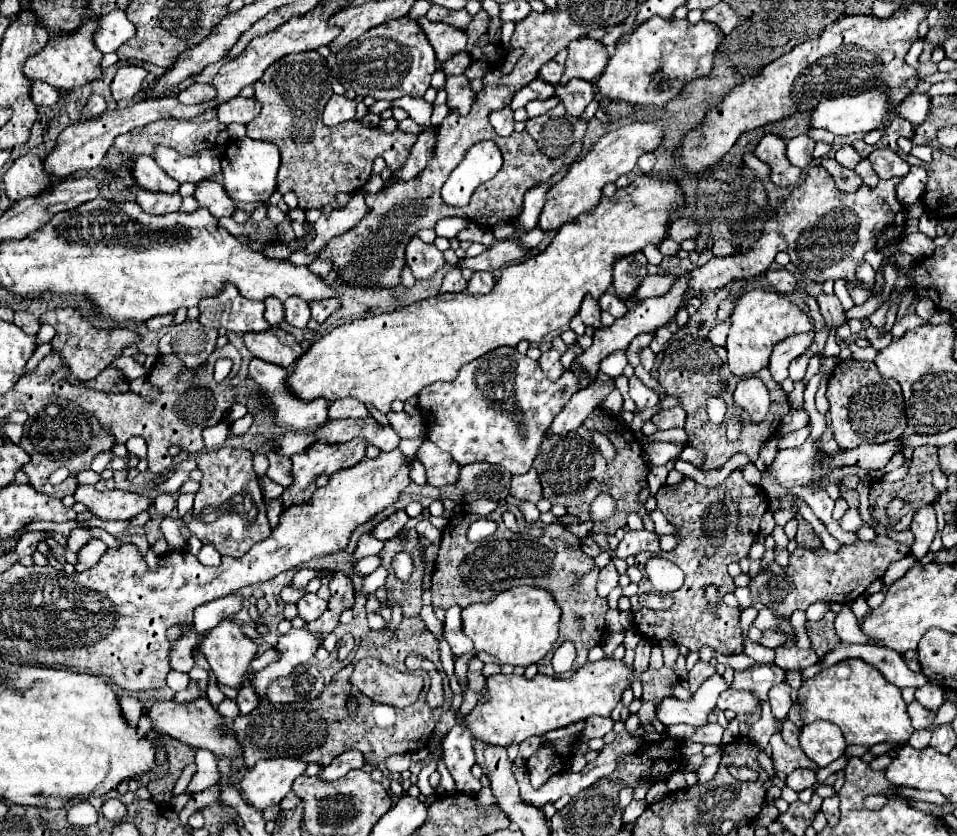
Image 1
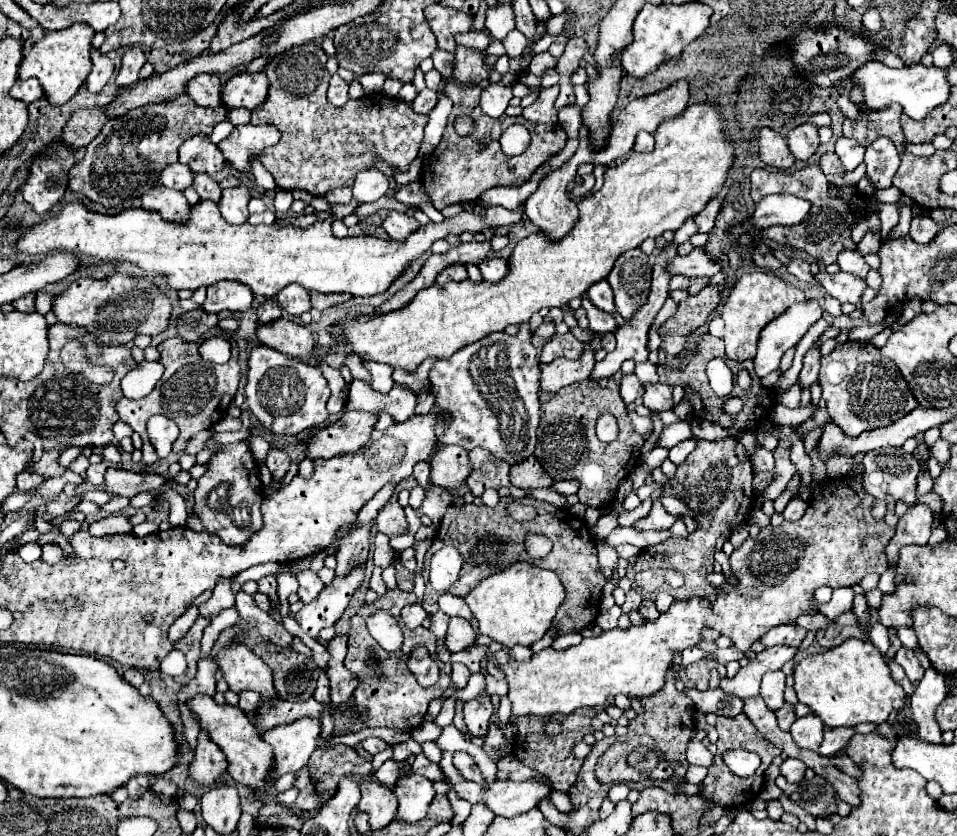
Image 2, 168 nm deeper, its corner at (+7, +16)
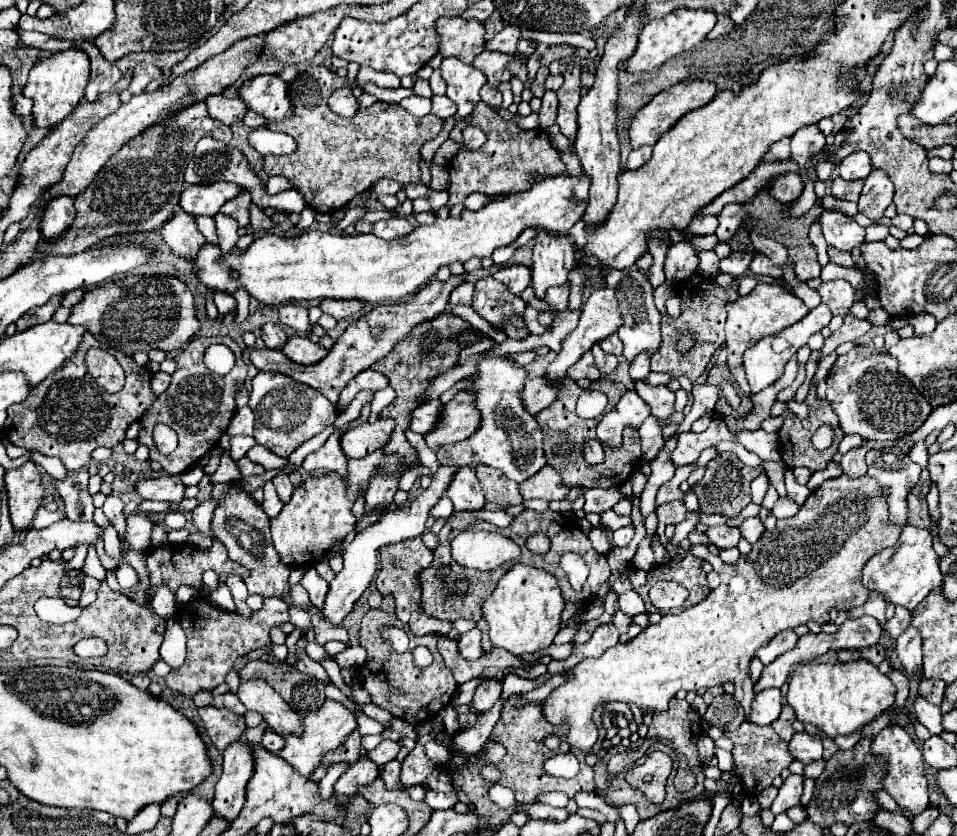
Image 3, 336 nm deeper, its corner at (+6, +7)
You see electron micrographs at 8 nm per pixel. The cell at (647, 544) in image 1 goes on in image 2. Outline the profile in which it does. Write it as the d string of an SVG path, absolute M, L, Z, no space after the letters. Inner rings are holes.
M654 498L654 508L652 508L652 512L650 512L646 518L638 520L634 526L636 526L638 530L668 530L674 522L676 522L676 516L672 516L672 514L668 514L668 512L664 510L660 498Z

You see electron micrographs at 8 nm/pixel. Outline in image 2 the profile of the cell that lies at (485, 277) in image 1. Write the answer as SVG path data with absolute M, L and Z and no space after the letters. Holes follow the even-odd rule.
M488 258L488 260L480 262L478 268L482 270L484 280L498 282L508 274L508 260L504 260L504 258Z

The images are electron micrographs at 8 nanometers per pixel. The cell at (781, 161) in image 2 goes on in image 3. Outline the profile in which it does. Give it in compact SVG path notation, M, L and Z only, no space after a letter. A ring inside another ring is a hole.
M781 173L781 177L775 177L771 183L771 195L781 203L791 203L799 199L803 191L803 179L799 173Z

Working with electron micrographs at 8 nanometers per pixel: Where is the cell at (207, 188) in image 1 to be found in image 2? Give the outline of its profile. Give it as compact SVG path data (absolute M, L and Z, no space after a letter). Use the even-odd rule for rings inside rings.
M238 186L238 188L228 188L222 192L220 200L220 212L226 222L230 224L244 224L248 218L248 202L250 202L250 190L248 186Z

